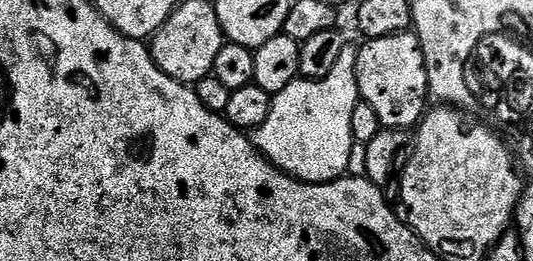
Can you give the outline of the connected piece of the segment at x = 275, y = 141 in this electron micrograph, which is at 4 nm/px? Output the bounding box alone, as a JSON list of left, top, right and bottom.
[253,43,361,183]

